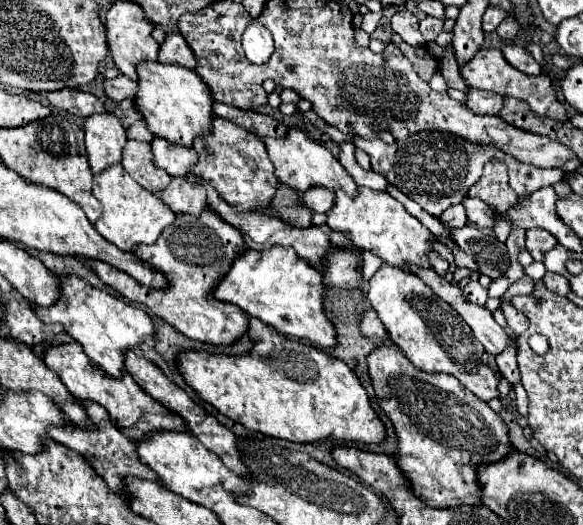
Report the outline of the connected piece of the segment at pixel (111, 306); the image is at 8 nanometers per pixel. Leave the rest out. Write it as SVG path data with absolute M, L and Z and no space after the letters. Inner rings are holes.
M77 275L61 277L61 297L51 307L35 307L39 311L39 319L45 323L61 323L65 331L81 343L83 351L93 359L99 367L103 367L111 377L121 379L125 371L125 353L139 347L145 337L155 339L155 327L151 317L127 301L109 295L107 291L95 289L85 279Z

